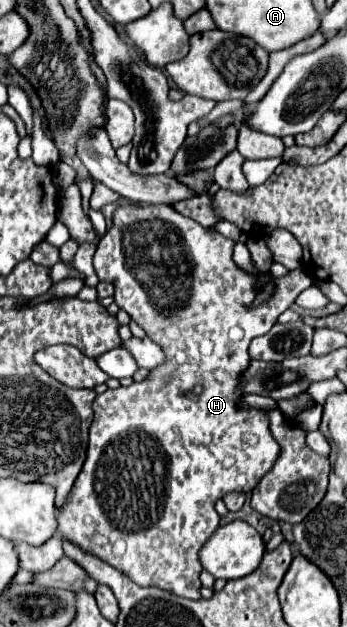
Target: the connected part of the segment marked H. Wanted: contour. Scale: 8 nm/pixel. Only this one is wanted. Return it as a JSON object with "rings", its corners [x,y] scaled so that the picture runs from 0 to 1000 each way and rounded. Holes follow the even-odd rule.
{"rings":[[[268,203],[256,212],[233,215],[233,222],[222,225],[222,247],[228,254],[239,257],[239,263],[251,266],[256,279],[308,295],[314,301],[337,305],[343,311],[378,317],[378,321],[401,321],[401,324],[470,324],[470,327],[349,327],[331,333],[326,340],[326,362],[303,372],[303,378],[291,381],[291,391],[280,391],[280,400],[268,407],[268,426],[274,426],[274,435],[285,442],[285,448],[303,448],[303,451],[320,451],[331,458],[331,483],[360,493],[378,509],[424,531],[424,537],[435,544],[447,544],[464,560],[476,563],[476,576],[435,589],[429,598],[418,601],[418,608],[406,611],[383,611],[372,617],[337,617],[337,620],[308,620],[303,627],[280,630],[274,640],[268,640],[268,675],[262,675],[262,684],[256,684],[256,710],[251,710],[251,732],[187,796],[187,802],[164,812],[164,853],[222,872],[233,872],[245,882],[256,885],[280,885],[291,895],[314,898],[320,904],[331,904],[337,911],[360,914],[378,927],[389,927],[395,933],[406,936],[458,936],[458,939],[476,939],[487,946],[504,946],[516,952],[539,952],[539,955],[573,955],[573,914],[579,914],[579,898],[573,898],[573,888],[568,888],[568,879],[585,872],[591,860],[602,860],[608,847],[620,847],[631,841],[631,821],[620,815],[620,799],[637,796],[643,789],[666,786],[666,783],[723,783],[741,767],[752,764],[752,758],[764,758],[764,751],[775,751],[775,745],[787,742],[787,732],[798,729],[804,722],[804,713],[793,707],[793,700],[781,700],[781,687],[775,687],[775,675],[769,675],[769,665],[752,652],[712,652],[712,656],[695,656],[683,649],[683,636],[695,633],[695,627],[683,624],[683,598],[718,582],[718,563],[712,563],[712,553],[723,547],[729,537],[741,534],[758,534],[764,528],[775,528],[798,506],[833,493],[856,470],[867,464],[879,464],[890,455],[896,455],[896,442],[867,429],[844,429],[833,432],[827,439],[816,442],[793,442],[781,435],[746,435],[746,439],[729,439],[729,435],[712,435],[700,432],[695,426],[683,426],[666,413],[666,400],[671,400],[671,384],[643,378],[637,372],[602,372],[591,362],[579,362],[573,356],[562,356],[556,349],[545,346],[527,346],[522,340],[510,340],[493,324],[510,324],[522,317],[550,317],[550,314],[568,314],[579,308],[597,308],[602,298],[614,295],[614,289],[591,292],[579,305],[556,305],[550,298],[539,298],[533,292],[510,289],[504,282],[481,279],[481,276],[464,276],[464,279],[401,279],[401,276],[383,276],[366,263],[354,263],[337,247],[331,247],[331,238],[308,219],[308,212],[291,206],[291,203]],[[781,455],[787,464],[781,470],[769,474],[764,483],[746,483],[746,486],[729,486],[735,483],[735,474],[769,458]]]}

